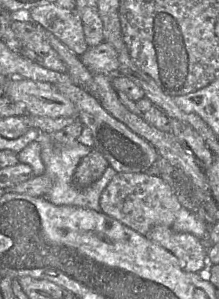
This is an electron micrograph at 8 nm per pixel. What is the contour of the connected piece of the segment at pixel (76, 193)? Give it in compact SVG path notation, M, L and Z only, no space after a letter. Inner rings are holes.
M40 132L37 141L41 146L41 159L45 167L44 174L52 180L51 189L48 191L47 194L45 194L42 197L44 197L50 203L58 206L69 205L87 208L91 210L99 209L100 196L106 188L106 186L108 185L108 183L111 181L111 176L114 173L112 167L109 165L104 171L103 175L90 186L82 189L77 188L72 181L73 174L79 162L90 153L92 148L85 146L80 142L77 142L73 145L57 145L53 141L52 134L45 134Z

